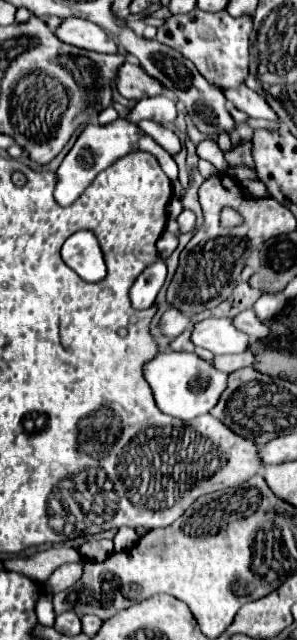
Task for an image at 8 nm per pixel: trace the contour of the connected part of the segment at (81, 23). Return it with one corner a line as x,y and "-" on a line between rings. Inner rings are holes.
67,18
57,30
55,36
65,42
65,44
73,44
79,48
87,48
87,50
95,50
95,52
107,52
107,54
115,54
117,52
117,44
107,36
107,32
83,18

